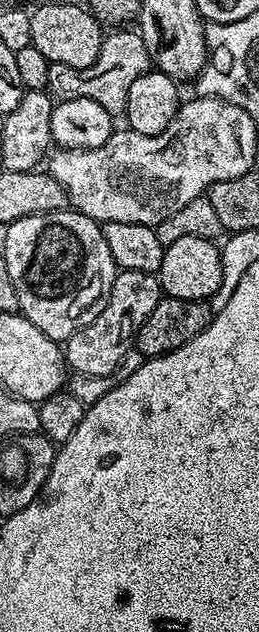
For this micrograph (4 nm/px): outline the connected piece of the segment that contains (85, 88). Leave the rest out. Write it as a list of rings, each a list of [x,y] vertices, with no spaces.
[[[115,29],[104,38],[101,45],[101,53],[97,53],[97,61],[85,69],[78,71],[69,65],[57,65],[53,63],[49,69],[49,81],[47,91],[56,100],[64,99],[92,99],[101,105],[111,116],[119,117],[126,112],[129,101],[129,88],[137,77],[152,70],[153,64],[149,53],[145,49],[145,41],[135,29]]]

